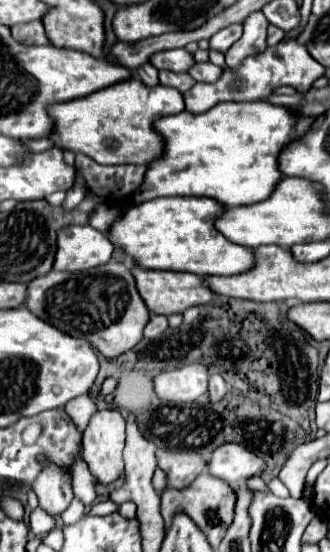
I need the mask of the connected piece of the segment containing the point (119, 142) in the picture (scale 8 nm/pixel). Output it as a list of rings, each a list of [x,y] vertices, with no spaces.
[[[138,77],[118,81],[106,89],[94,91],[86,97],[50,105],[48,115],[54,123],[50,139],[62,151],[84,153],[100,165],[148,165],[162,151],[162,139],[154,133],[152,123],[158,117],[176,115],[184,111],[184,97],[170,87],[148,87]]]

